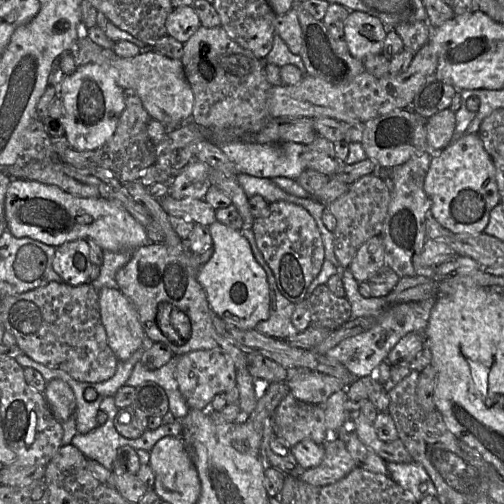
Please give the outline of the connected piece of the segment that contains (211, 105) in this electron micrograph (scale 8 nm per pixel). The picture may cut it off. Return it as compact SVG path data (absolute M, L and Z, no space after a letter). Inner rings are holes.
M201 26L184 43L181 58L186 80L194 94L191 120L206 128L238 127L259 132L271 119L267 100L272 85L267 80L263 60L232 40L221 26Z

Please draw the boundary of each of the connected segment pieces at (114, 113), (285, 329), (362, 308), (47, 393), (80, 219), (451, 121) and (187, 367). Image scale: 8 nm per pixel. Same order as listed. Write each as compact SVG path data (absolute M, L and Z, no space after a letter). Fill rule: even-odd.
M98 64L79 65L75 72L63 75L60 68L50 76L50 83L56 89L56 95L61 98L65 109L65 136L71 148L79 151L97 150L114 134L120 115L125 109L124 89L118 84L112 70Z
M243 226L240 233L249 241L255 259L265 270L270 289L270 316L267 320L259 322L255 329L266 336L280 340L297 335L299 331L292 323L295 304L279 292L273 272L257 247L252 229Z
M349 268L343 269L342 282L345 297L351 305L352 318L374 317L376 324L367 331L341 341L328 350L326 356L342 363L354 378L372 376L375 374L375 369L386 360L390 351L403 336L410 332L425 332L436 297L420 302L398 303L398 305L387 303L385 297L365 298L359 293L359 282L353 277Z
M53 379L46 384L43 395L54 418L64 423L75 412L76 399L71 387L61 379Z
M12 179L5 197L5 217L7 230L11 232L14 237L29 237L54 247L59 247L73 240L92 239L103 250L112 252L127 250L133 252L135 249L150 242L144 227L122 206L103 197L76 197L65 192L58 186L36 181Z
M445 109L429 117L424 122L427 134L427 147L442 151L455 139L455 113Z
M215 349L194 350L179 356L174 376L189 408L208 410L213 398L236 387L236 367L231 358Z

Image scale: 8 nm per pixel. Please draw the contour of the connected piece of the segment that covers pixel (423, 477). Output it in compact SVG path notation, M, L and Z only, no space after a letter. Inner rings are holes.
M387 462L388 476L409 491L419 502L425 496L436 496L437 490L425 468L417 462Z

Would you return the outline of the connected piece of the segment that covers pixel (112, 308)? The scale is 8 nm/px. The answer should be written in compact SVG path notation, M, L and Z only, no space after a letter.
M103 287L98 297L108 344L118 361L127 360L146 339L137 309L119 288Z

